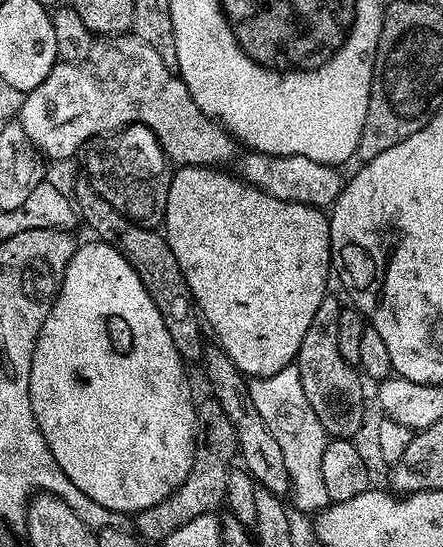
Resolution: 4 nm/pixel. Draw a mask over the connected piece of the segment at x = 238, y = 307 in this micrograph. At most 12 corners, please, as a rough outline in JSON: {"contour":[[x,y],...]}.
{"contour":[[172,171],[162,234],[245,377],[329,294],[321,208]]}

